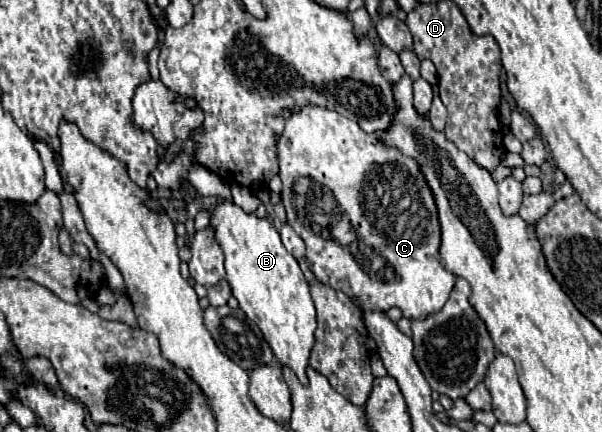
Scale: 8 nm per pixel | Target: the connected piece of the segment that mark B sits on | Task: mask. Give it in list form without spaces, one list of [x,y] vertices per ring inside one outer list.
[[[231,201],[219,203],[211,215],[215,237],[225,253],[227,283],[243,313],[257,323],[265,341],[273,349],[277,361],[297,375],[301,385],[307,385],[309,353],[315,345],[317,317],[309,285],[295,257],[283,247],[273,223],[245,213]]]

